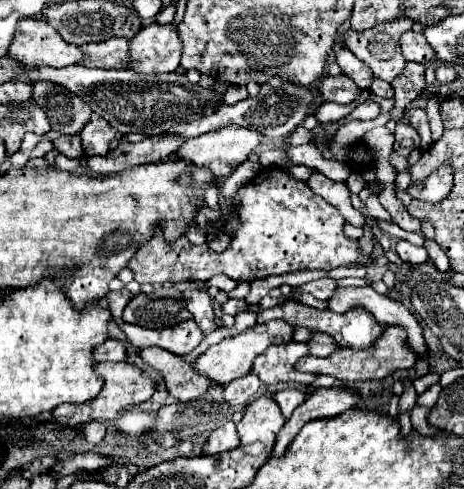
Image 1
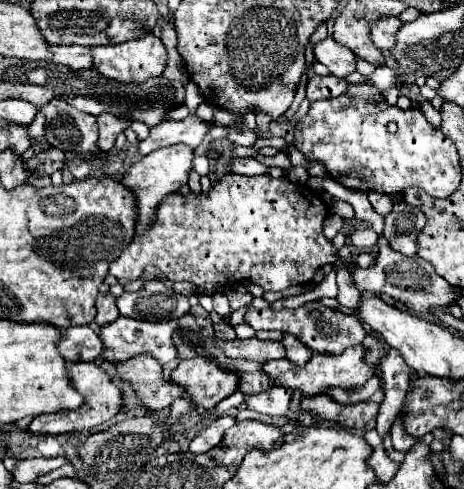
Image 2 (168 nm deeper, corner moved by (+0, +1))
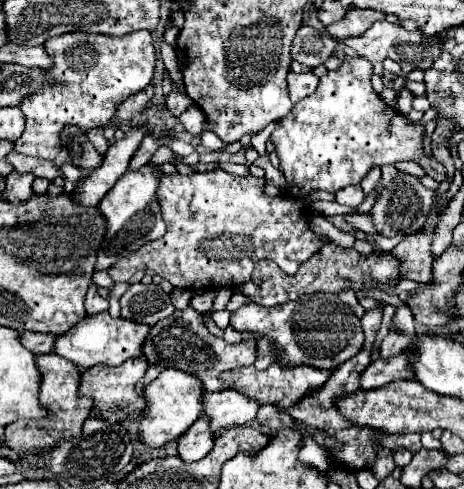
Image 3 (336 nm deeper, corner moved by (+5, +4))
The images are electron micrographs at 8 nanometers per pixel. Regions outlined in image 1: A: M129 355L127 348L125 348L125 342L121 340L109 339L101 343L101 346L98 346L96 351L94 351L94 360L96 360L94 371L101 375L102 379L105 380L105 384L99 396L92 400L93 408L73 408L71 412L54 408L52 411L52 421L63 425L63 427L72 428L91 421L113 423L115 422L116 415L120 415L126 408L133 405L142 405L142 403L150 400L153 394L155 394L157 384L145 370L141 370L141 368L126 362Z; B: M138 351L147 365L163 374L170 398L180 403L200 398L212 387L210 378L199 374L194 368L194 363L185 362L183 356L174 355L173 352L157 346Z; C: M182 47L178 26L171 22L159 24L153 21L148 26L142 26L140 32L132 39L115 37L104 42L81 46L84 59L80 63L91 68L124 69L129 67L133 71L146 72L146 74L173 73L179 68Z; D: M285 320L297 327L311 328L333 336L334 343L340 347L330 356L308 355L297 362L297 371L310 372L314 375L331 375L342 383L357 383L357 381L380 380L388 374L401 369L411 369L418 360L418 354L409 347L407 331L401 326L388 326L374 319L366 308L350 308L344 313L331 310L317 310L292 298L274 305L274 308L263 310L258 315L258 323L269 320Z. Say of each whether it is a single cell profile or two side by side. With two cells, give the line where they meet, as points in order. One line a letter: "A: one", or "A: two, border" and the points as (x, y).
A: two, border (125, 361), (106, 360), (96, 363)
B: one
C: two, border (130, 39), (128, 53), (128, 66)
D: two, border (386, 325), (373, 343), (366, 348), (340, 347)

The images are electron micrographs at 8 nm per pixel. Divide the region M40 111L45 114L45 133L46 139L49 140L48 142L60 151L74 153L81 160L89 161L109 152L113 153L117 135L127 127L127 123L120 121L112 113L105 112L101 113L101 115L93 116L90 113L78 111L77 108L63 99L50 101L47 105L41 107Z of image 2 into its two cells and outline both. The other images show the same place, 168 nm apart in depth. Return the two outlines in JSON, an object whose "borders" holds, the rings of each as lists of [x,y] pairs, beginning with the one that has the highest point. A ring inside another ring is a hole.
{"borders":[[[[54,99],[41,107],[46,120],[46,139],[55,148],[74,153],[81,160],[103,156],[98,146],[96,116],[78,111],[63,99]]],[[[109,112],[101,113],[96,115],[98,125],[98,146],[103,152],[103,155],[109,152],[113,153],[113,147],[117,135],[123,132],[124,128],[127,127],[127,123],[117,119],[115,115]]]]}

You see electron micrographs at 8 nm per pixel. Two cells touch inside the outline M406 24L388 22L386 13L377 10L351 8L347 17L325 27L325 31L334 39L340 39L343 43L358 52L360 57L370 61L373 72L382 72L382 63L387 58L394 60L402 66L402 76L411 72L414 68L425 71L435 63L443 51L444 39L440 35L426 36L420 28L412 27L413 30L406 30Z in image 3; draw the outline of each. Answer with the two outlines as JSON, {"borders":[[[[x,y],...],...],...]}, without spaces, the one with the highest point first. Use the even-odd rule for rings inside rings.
{"borders":[[[[351,8],[348,11],[347,17],[340,20],[340,23],[335,23],[325,27],[325,31],[334,39],[344,41],[348,38],[356,38],[363,36],[372,26],[373,22],[386,19],[386,13],[377,10]]],[[[385,19],[373,22],[372,26],[367,32],[364,32],[363,36],[348,38],[343,43],[356,50],[360,57],[370,61],[373,66],[373,72],[376,72],[376,74],[382,72],[382,63],[387,58],[394,60],[394,62],[402,66],[402,76],[405,76],[414,68],[425,71],[441,56],[444,39],[441,39],[440,35],[428,37],[416,26],[412,27],[413,30],[406,30],[407,27],[406,24],[392,24],[392,22],[388,22]]]]}

